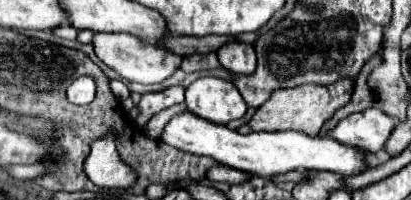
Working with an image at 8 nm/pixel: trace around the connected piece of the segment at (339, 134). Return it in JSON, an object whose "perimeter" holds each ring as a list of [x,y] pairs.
{"perimeter":[[[367,108],[365,112],[351,114],[337,122],[327,134],[337,142],[359,146],[367,152],[383,150],[391,130],[395,128],[395,118],[385,114],[379,108]]]}

